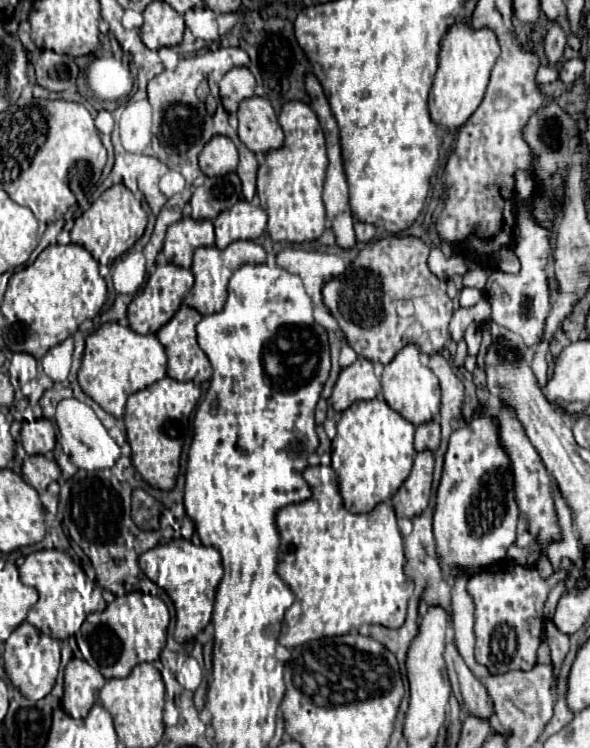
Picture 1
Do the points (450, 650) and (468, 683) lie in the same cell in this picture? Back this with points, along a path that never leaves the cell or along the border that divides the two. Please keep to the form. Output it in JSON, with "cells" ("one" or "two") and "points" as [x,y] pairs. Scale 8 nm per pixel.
{"cells":"one","points":[[459,667]]}

